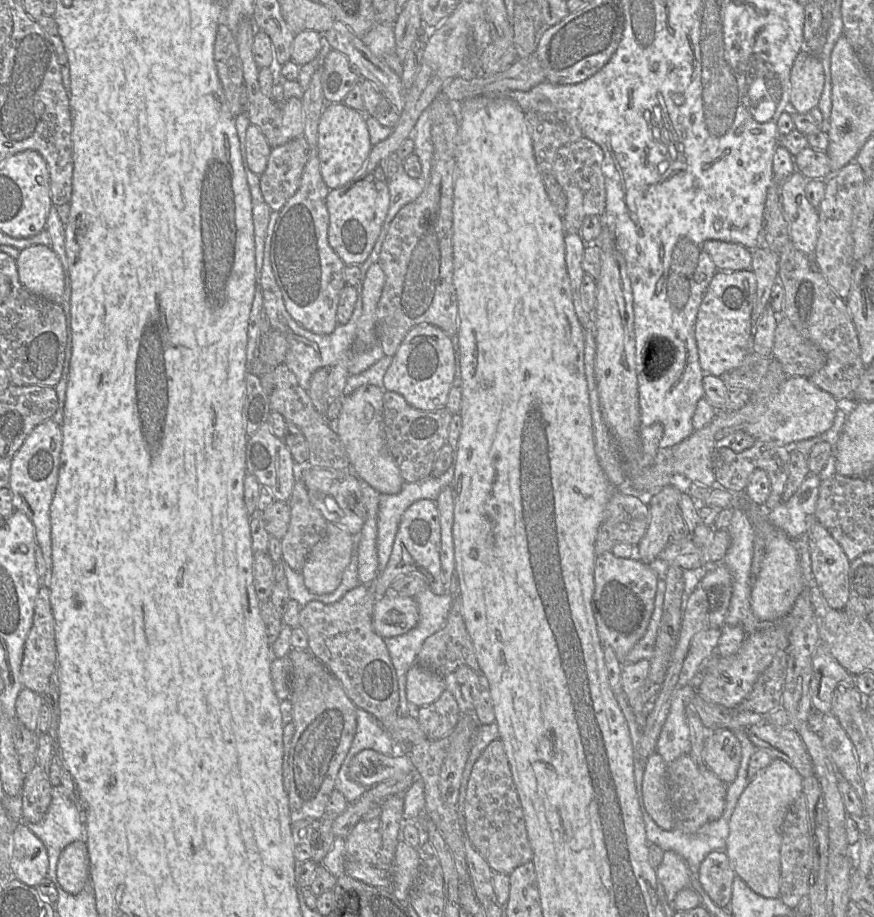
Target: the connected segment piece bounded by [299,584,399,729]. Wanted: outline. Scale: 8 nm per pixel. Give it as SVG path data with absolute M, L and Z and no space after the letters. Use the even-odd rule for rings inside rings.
M359 584L339 601L325 605L311 601L299 612L299 627L308 639L308 650L340 681L359 709L371 714L383 726L393 727L398 718L397 678L384 639L373 629L375 600L365 584Z

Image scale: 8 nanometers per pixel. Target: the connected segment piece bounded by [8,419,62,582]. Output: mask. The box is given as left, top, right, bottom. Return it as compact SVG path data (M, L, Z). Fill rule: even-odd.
M53 419L36 426L11 458L8 487L13 495L13 506L16 510L23 512L35 528L36 541L43 552L49 582L52 573L50 510L58 483L61 449L61 427Z

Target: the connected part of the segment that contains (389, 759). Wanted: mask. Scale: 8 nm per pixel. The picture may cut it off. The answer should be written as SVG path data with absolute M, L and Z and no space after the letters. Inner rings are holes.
M397 749L396 754L384 755L374 750L360 751L351 760L348 777L366 789L392 779L417 776L417 770L408 755Z

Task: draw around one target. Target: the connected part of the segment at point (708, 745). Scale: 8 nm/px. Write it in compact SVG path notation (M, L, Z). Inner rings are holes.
M727 727L707 731L703 761L717 777L730 784L736 779L741 764L741 743Z

